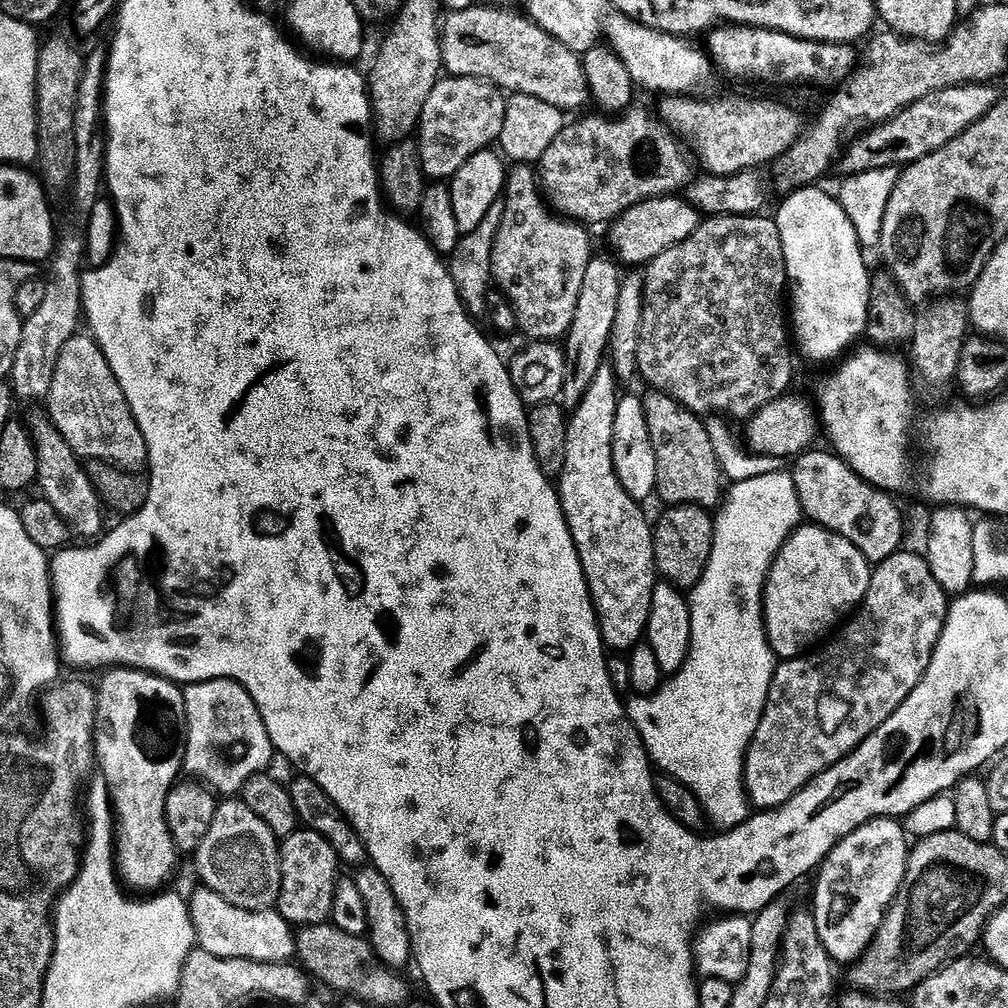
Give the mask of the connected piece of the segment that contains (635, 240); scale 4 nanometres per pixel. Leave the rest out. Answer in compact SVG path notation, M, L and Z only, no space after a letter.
M683 195L659 196L630 206L630 210L611 221L608 240L626 263L647 266L658 254L670 250L670 246L684 242L698 228L701 219L701 212Z

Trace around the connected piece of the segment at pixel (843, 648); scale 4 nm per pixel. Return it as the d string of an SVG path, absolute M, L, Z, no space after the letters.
M907 550L898 551L873 567L872 581L868 587L866 598L855 613L855 616L857 615L856 620L849 619L839 631L824 642L826 644L820 650L816 648L811 651L811 654L797 656L795 660L785 660L777 663L776 673L768 691L768 701L763 708L763 716L759 720L758 730L752 735L751 742L748 744L744 762L745 793L749 803L755 809L771 810L786 803L790 797L796 796L814 777L819 776L826 769L832 768L839 760L843 760L848 753L853 752L870 733L879 730L896 713L898 706L902 706L902 702L906 702L906 698L916 689L918 682L930 666L932 655L938 646L944 623L948 617L949 603L950 596L947 592L944 592L935 578L927 559L923 555L915 556L914 553L907 552Z

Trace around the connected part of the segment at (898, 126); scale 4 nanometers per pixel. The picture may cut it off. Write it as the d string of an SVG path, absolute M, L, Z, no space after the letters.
M964 84L958 87L950 87L942 91L932 92L928 96L912 103L910 106L903 108L895 116L888 120L870 128L870 132L860 137L848 150L843 153L839 159L843 175L851 176L855 174L865 173L872 169L907 166L914 161L921 160L922 157L936 152L942 146L955 140L974 122L980 120L993 108L996 103L999 103L1000 94L993 89L990 84Z

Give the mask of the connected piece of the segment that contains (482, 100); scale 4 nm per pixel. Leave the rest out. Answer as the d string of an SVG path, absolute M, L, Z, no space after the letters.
M449 75L437 80L418 125L418 159L429 181L447 181L474 154L491 149L499 141L505 99L503 91L478 77Z

